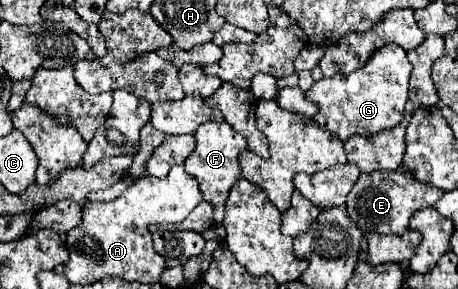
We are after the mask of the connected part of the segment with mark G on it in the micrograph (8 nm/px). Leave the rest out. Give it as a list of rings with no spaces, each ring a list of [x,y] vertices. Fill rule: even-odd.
[[[391,43],[377,49],[369,57],[365,67],[349,75],[337,73],[333,77],[323,77],[321,81],[313,83],[313,87],[305,93],[305,97],[307,101],[319,107],[317,115],[313,117],[315,123],[325,131],[333,131],[341,141],[347,141],[353,135],[363,135],[363,137],[377,135],[401,123],[407,103],[409,75],[411,67],[407,53],[395,43]]]

